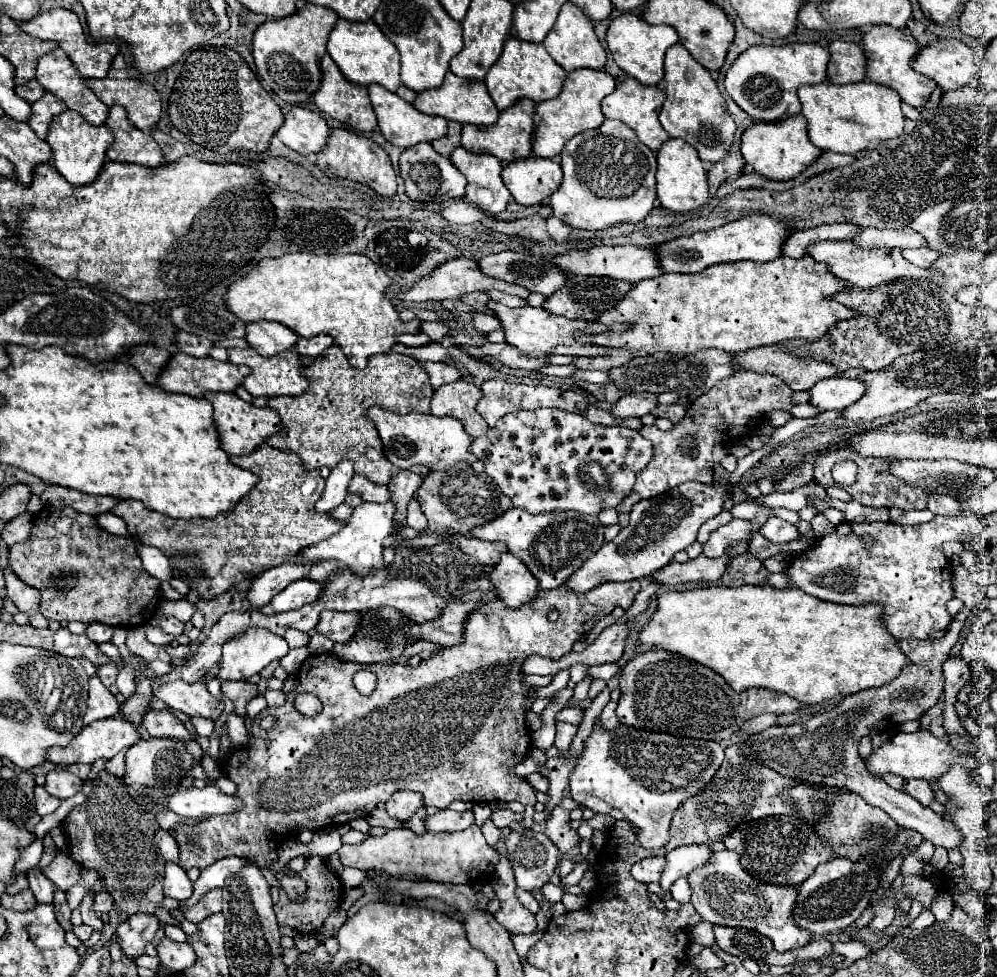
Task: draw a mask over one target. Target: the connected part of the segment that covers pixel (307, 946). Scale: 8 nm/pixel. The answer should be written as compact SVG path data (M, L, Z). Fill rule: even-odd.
M298 934L295 938L295 947L299 950L301 953L305 953L308 951L313 950L317 945L317 939L314 935L309 934Z

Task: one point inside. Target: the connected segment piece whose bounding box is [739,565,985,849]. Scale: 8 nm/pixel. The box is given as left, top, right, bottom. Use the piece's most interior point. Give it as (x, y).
(824, 749)

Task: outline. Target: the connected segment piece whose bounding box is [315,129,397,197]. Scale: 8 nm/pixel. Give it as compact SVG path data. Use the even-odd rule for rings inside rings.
M333 129L329 133L327 145L323 151L315 155L315 163L329 175L329 177L343 177L353 179L359 183L369 185L373 191L377 191L383 197L395 195L397 183L395 183L395 171L391 165L389 155L371 139L365 139L349 129Z

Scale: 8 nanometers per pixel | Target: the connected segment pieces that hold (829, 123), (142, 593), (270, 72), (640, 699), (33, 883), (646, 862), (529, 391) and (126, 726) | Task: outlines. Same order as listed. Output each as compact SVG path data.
M829 81L819 85L803 85L797 89L807 119L809 139L821 151L857 153L871 141L887 141L903 135L905 117L901 113L901 97L879 83L861 81L847 85L833 85Z
M45 505L41 513L33 517L31 537L25 543L17 543L9 549L9 563L11 569L25 581L41 591L41 615L49 621L69 623L69 621L83 621L83 623L107 623L119 627L139 627L147 623L159 605L159 579L151 577L135 551L135 545L127 537L111 535L97 525L97 517L77 513L69 507L55 507Z
M305 3L291 17L259 25L253 37L253 59L261 81L265 81L265 85L287 103L307 101L321 85L319 61L325 55L327 37L335 23L337 13L333 13L333 9Z
M663 649L637 653L623 667L619 689L621 697L617 705L617 719L621 725L711 741L729 739L745 721L761 713L793 713L801 707L799 701L769 689L747 689L743 693L735 693L723 677L711 669Z
M33 867L27 871L27 879L29 879L29 889L33 891L35 899L39 903L53 903L53 889L55 885L43 875L43 871L39 867Z
M647 857L631 867L631 875L641 883L651 883L659 881L663 867L665 867L665 857Z
M493 379L493 381L485 381L481 385L483 389L483 399L477 405L477 411L481 413L481 417L489 423L489 427L493 427L497 423L497 419L501 419L503 415L517 411L517 409L537 409L537 407L555 407L555 409L563 409L569 413L583 413L589 407L589 401L585 395L577 393L577 391L563 391L563 389L551 389L551 387L531 387L531 385L523 385L523 383L509 383L503 379Z
M119 717L93 721L93 725L85 725L67 747L49 749L47 761L55 765L95 763L101 757L115 757L119 751L129 749L137 739L139 733L129 721Z

